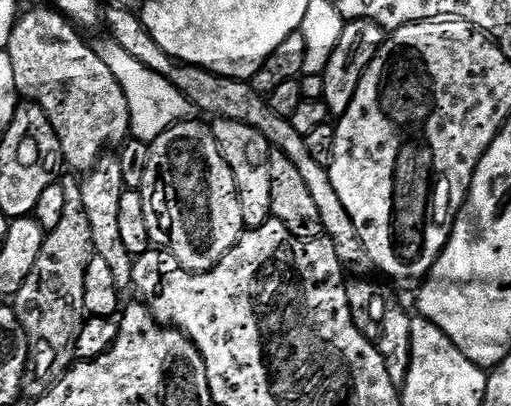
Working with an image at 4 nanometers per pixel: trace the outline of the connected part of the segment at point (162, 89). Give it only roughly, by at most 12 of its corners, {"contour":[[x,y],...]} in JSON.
{"contour":[[120,44],[97,47],[130,109],[130,134],[154,143],[191,117],[190,101]]}

